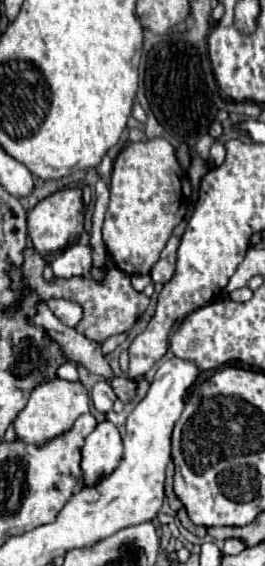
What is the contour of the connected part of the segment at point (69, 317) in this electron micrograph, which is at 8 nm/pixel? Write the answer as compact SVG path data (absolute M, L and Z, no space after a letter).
M52 298L48 300L50 310L66 324L66 326L78 326L78 322L84 316L84 310L80 304L72 302L72 300L64 300L64 298Z

